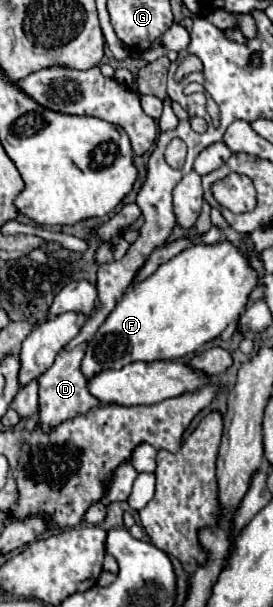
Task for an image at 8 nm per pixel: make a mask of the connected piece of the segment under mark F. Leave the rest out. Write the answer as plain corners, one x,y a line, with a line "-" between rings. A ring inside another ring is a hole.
220,239
214,245
200,243
184,249
168,263
162,263
148,279
132,285
122,295
122,299
116,303
116,307
110,311
110,315
90,341
86,357
82,361
82,373
86,375
86,379
92,379
102,369
120,369
134,361
170,361
194,353
204,343
216,339
246,311
248,297
256,285
256,271
248,267
248,253
244,253
228,239

